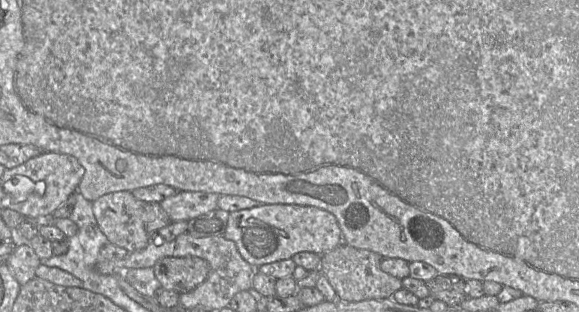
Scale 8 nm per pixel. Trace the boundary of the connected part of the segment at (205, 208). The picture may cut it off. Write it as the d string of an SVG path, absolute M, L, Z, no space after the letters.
M178 191L159 204L168 214L171 222L188 221L218 208L220 196L212 192Z

